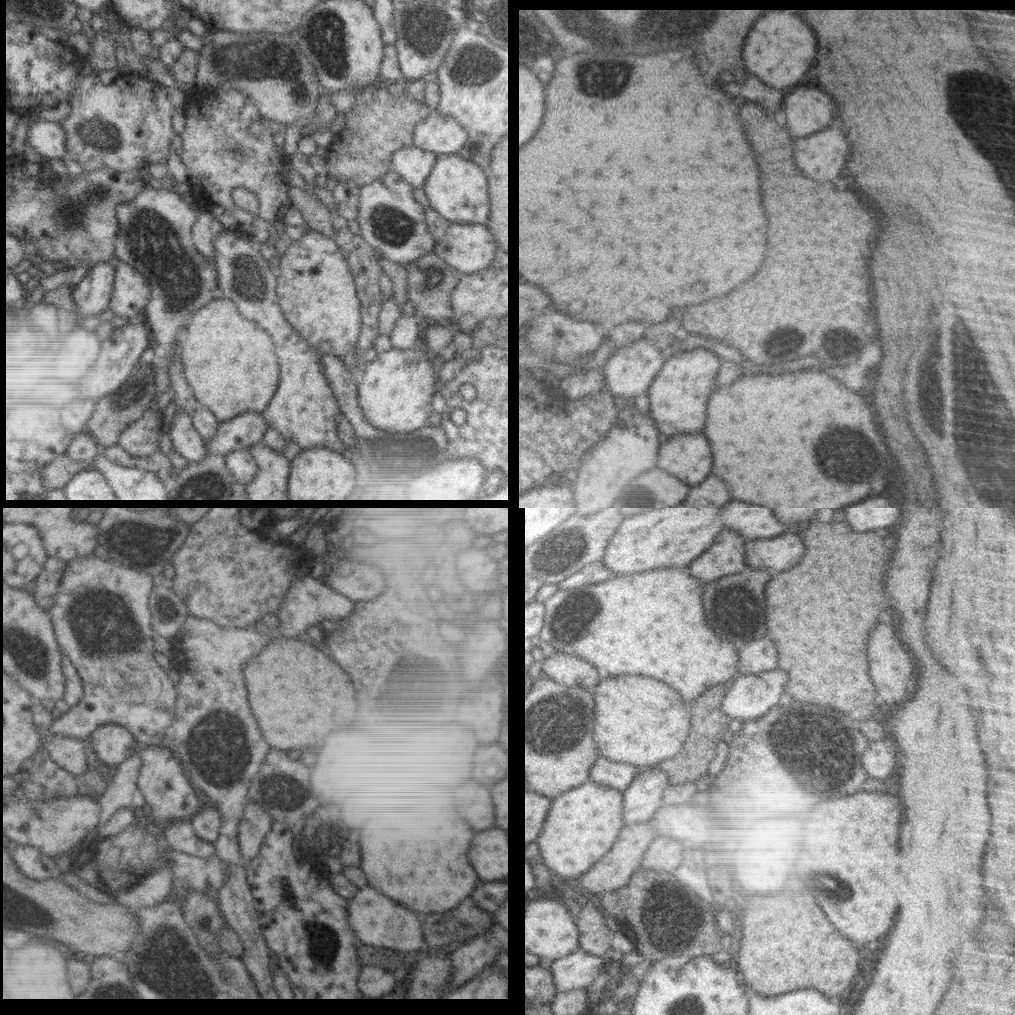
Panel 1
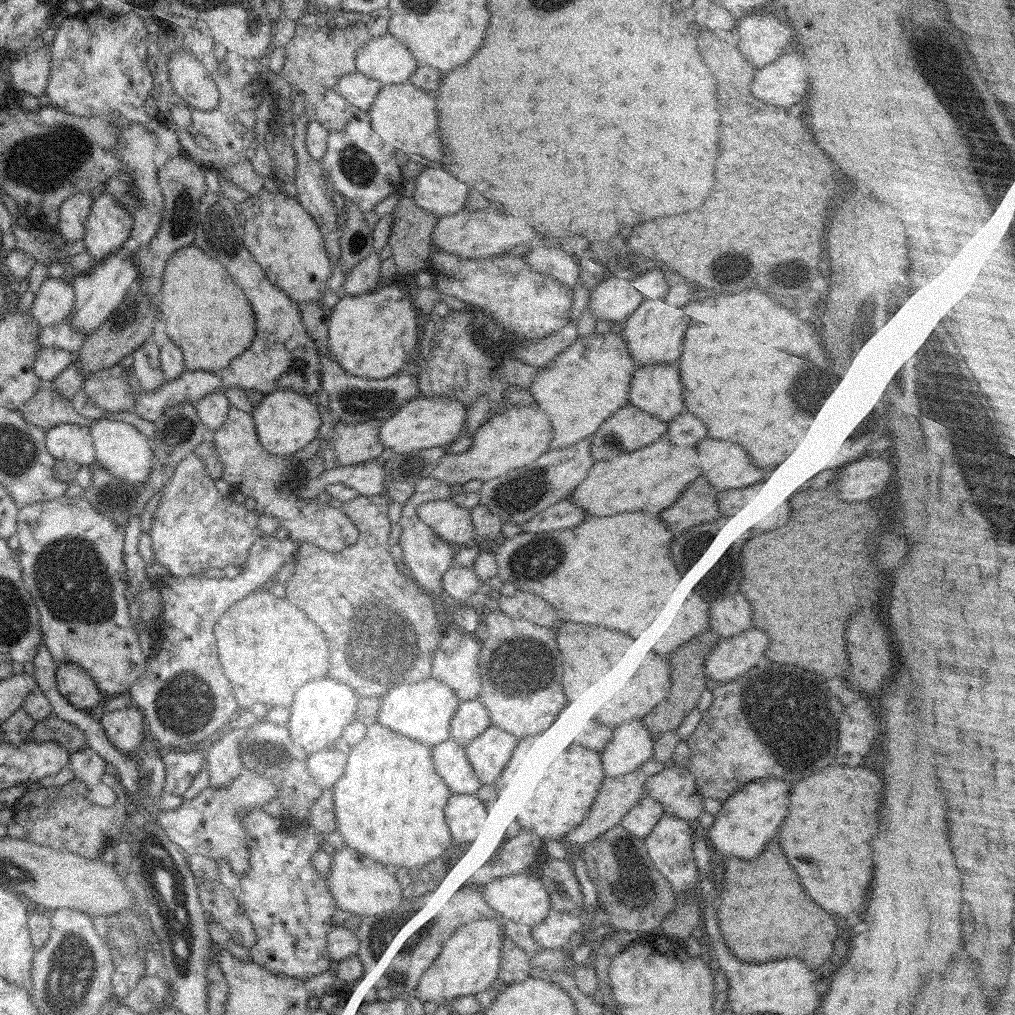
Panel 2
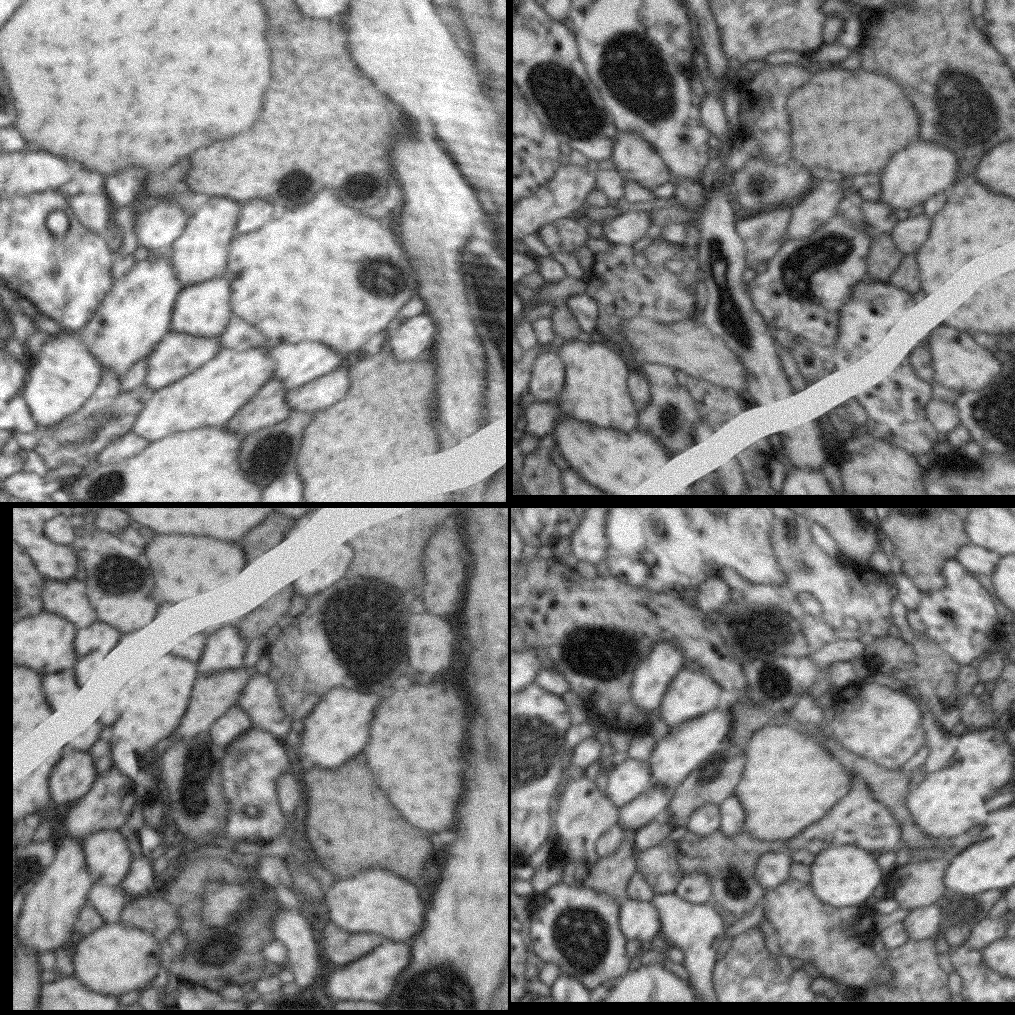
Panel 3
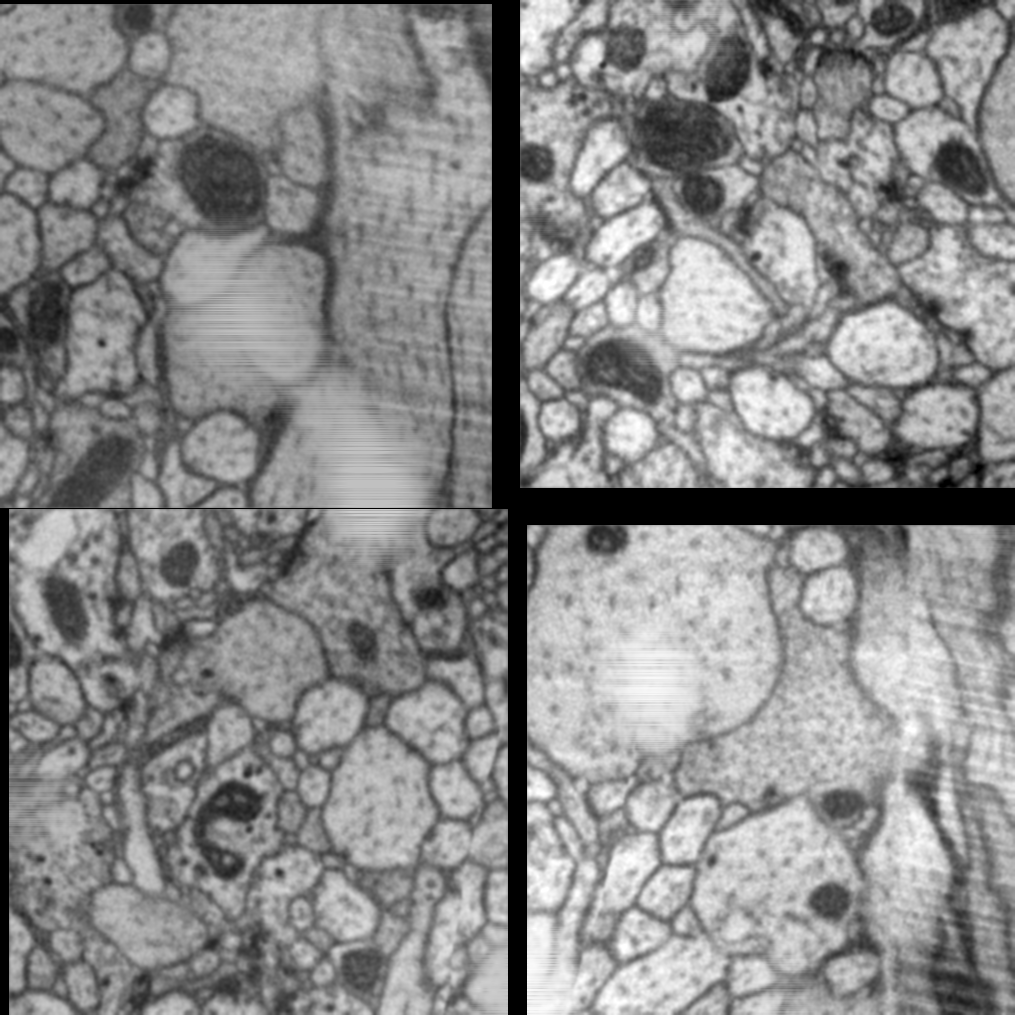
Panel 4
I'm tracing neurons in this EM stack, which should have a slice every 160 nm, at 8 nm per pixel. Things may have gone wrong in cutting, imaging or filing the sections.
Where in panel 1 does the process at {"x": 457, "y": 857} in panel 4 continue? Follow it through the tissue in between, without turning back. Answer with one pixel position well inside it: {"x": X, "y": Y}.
{"x": 492, "y": 856}

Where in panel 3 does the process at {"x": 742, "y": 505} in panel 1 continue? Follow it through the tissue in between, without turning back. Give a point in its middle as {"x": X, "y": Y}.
{"x": 300, "y": 364}

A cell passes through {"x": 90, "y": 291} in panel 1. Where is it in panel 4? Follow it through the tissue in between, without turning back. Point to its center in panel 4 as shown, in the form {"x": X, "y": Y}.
{"x": 605, "y": 148}

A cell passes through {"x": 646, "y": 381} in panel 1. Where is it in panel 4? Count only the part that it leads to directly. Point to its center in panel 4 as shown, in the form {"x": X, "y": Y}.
{"x": 649, "y": 807}

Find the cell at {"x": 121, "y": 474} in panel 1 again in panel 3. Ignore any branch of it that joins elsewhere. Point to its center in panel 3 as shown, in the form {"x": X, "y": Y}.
{"x": 698, "y": 929}

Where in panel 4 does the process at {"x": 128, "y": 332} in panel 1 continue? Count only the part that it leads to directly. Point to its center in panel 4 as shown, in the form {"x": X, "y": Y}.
{"x": 619, "y": 238}

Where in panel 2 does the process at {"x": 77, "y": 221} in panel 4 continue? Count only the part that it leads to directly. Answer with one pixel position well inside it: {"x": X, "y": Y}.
{"x": 616, "y": 796}

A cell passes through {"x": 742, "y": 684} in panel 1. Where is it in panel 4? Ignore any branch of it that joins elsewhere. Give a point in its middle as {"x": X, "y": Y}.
{"x": 173, "y": 110}

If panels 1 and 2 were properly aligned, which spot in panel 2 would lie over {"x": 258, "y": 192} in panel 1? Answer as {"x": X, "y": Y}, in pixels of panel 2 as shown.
{"x": 221, "y": 138}

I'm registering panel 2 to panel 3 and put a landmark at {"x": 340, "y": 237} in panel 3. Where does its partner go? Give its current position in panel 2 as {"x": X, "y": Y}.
{"x": 774, "y": 321}

